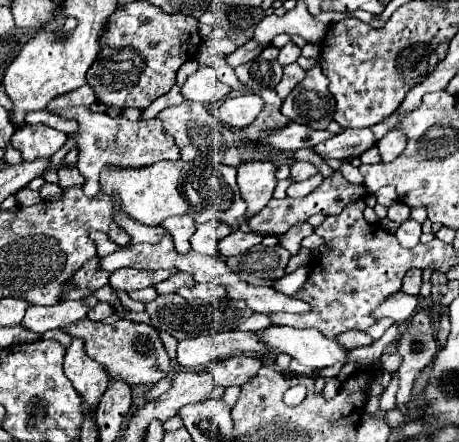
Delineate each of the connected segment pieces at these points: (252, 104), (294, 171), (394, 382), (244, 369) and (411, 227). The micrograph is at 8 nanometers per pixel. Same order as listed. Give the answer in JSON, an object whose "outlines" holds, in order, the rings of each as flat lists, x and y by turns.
{"outlines":[[[239,94,229,96,219,106,219,120,231,128,249,126,257,114,263,110,263,100,257,94]],[[293,162,289,178,293,182,303,182,303,180,315,176,315,174,317,174,317,168,313,164,309,164,309,162]],[[395,372,393,378,391,378,391,382,389,382,389,388,379,398,379,410,387,412,387,410,395,408,395,392,397,392,397,388,399,388,399,374]],[[233,356,223,358,217,362,211,362,207,366,207,372,213,376,217,386,229,388,229,386,243,386,253,376,257,376,257,370,263,364,253,356]],[[407,220,407,222,403,222,403,224,397,228,395,236,397,236,397,240,399,240,399,244,401,244,403,248,413,248,413,246,419,244,421,224,415,222,415,220]]]}

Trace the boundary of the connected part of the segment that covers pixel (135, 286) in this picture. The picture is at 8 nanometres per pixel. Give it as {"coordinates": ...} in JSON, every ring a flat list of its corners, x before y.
{"coordinates":[[121,268,117,272,113,272,109,276,109,284,115,290,141,290,141,288,149,288,165,278,169,278,171,274,175,274,175,270,137,270,137,268]]}

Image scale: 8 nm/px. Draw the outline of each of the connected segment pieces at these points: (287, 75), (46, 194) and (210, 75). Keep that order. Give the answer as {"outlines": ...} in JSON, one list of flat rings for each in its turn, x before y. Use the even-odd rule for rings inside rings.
{"outlines":[[[297,62,285,66,285,68,283,68,283,78,281,78,279,86,275,88,277,96,283,100,283,98,285,98,301,80,303,80,303,78,305,78,305,70,303,70]],[[47,183,40,188,39,190,42,200,58,200,62,196,62,189,59,184]],[[201,66,195,74,191,74,183,84,181,84,181,94,185,100,193,102,217,102,223,100,231,88,223,84,213,70,207,70,207,66]]]}

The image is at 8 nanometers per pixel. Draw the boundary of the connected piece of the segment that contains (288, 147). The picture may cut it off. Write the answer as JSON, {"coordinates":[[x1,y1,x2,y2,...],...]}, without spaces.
{"coordinates":[[289,124,289,126,265,136,265,140,279,150,295,152,299,148,313,148,315,144,325,142,331,136,335,136,335,134,331,134,329,130,313,130,303,124]]}

